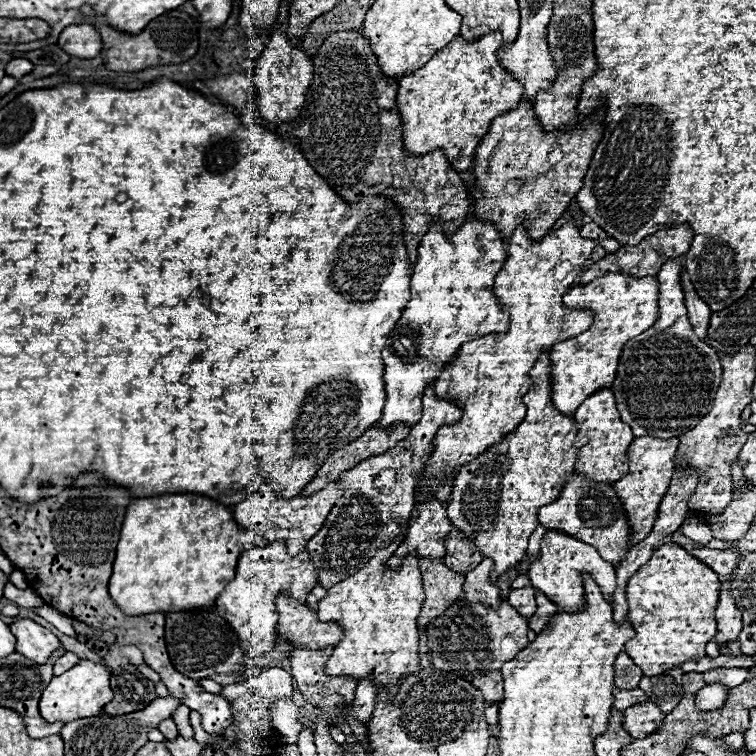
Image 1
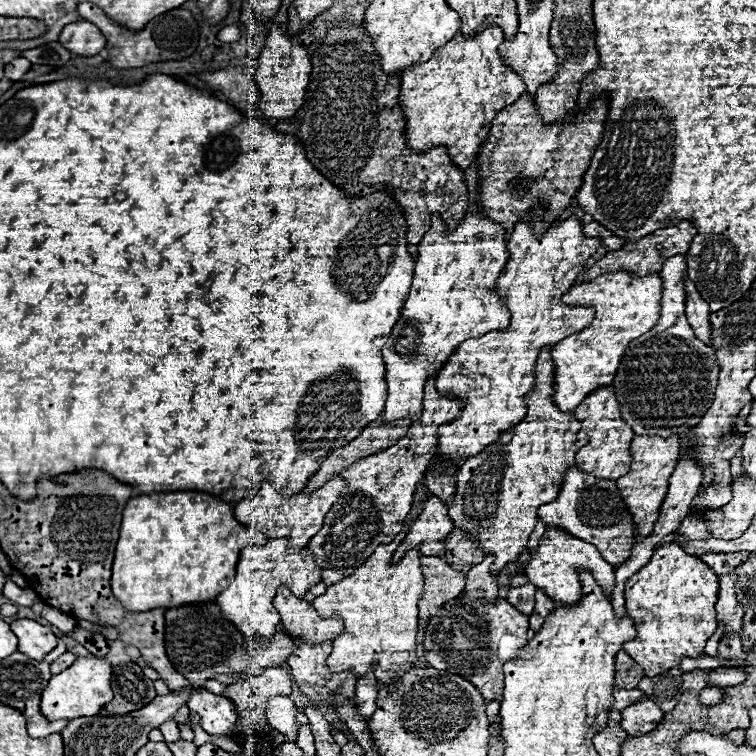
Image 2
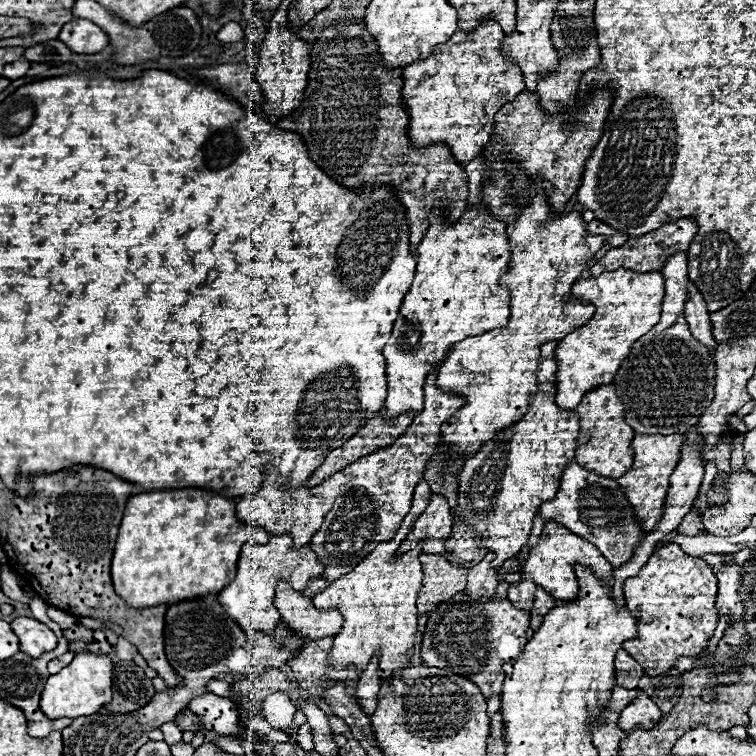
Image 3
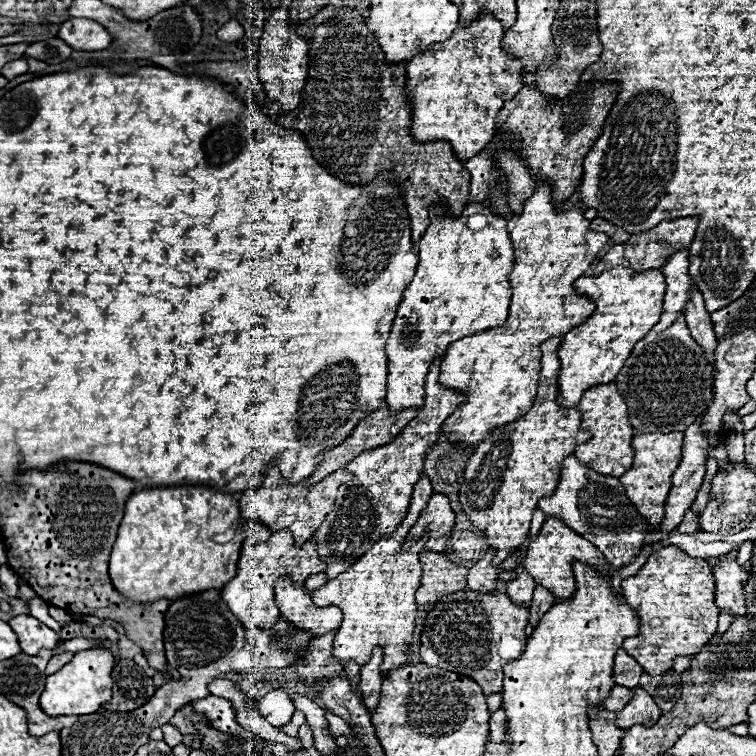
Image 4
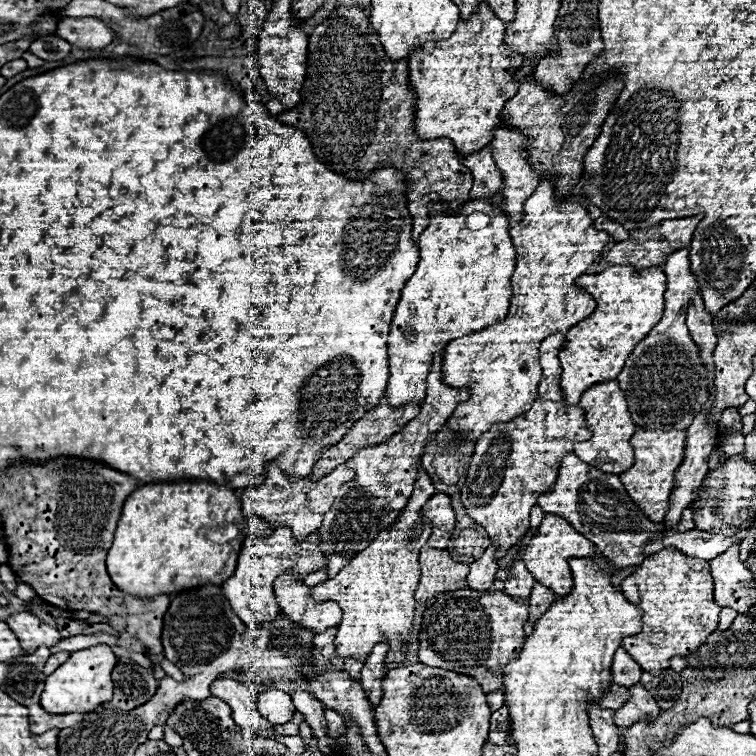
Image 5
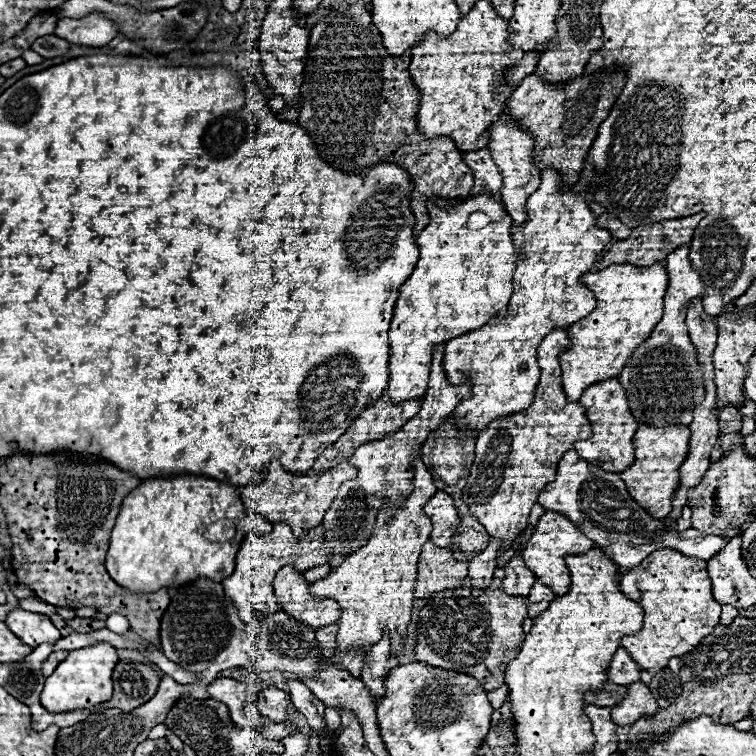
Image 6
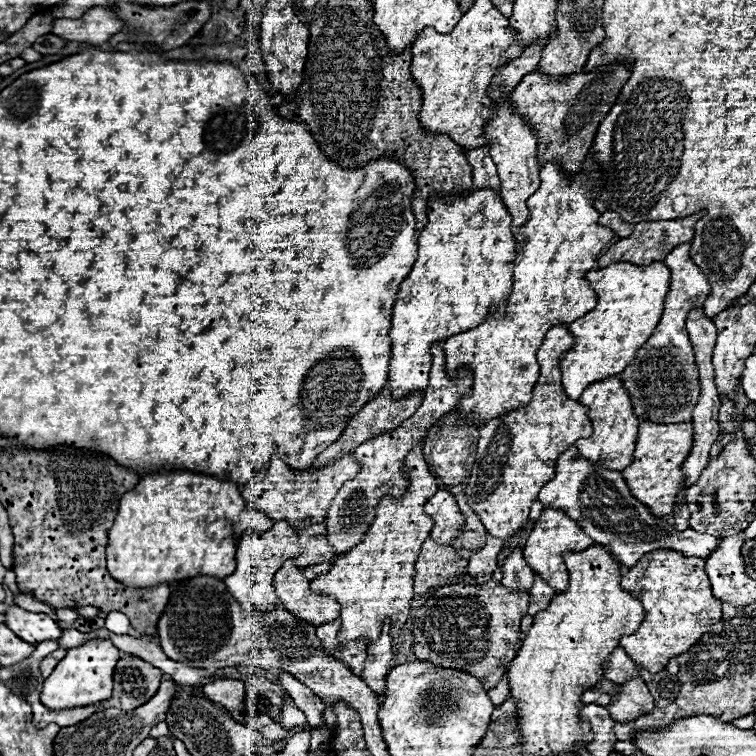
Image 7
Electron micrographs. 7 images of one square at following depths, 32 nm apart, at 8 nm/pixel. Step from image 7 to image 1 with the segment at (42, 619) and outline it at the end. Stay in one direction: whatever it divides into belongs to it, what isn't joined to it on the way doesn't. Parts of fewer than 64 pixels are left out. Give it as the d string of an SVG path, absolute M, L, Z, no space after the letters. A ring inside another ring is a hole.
M16 620L10 624L10 630L18 640L16 652L36 664L46 664L48 658L62 646L48 628L36 624L34 620Z

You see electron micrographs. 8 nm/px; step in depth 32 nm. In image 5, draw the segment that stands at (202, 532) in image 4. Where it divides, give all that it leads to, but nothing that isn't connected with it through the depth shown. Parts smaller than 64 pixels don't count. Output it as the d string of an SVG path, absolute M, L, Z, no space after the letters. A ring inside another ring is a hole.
M190 480L142 486L126 498L122 518L114 534L114 544L108 552L106 564L112 582L122 592L128 592L136 598L152 598L160 594L176 596L176 592L184 592L188 588L200 588L204 584L224 584L224 580L232 578L236 572L236 560L242 542L248 536L246 528L250 528L250 534L258 538L266 538L268 534L272 534L272 528L258 516L248 518L248 522L242 522L244 516L240 516L242 502L236 498L234 490L216 484ZM230 526L238 528L236 536L224 542L224 546L216 546L216 542L211 540L212 535L222 533ZM206 564L212 570L206 570ZM214 574L220 574L224 578L210 578Z

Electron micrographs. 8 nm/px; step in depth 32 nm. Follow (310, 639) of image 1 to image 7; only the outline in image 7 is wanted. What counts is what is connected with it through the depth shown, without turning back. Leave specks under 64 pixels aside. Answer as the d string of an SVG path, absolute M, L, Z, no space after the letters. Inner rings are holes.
M294 560L284 562L284 566L280 568L280 572L276 572L276 576L274 576L274 588L276 588L278 600L282 602L282 606L284 606L290 614L294 614L294 616L300 618L300 620L306 620L306 622L312 624L312 626L322 626L322 624L334 622L334 620L340 616L340 604L336 602L336 598L334 598L334 596L314 594L314 592L310 592L308 584L310 584L310 582L302 576L302 570L294 566Z

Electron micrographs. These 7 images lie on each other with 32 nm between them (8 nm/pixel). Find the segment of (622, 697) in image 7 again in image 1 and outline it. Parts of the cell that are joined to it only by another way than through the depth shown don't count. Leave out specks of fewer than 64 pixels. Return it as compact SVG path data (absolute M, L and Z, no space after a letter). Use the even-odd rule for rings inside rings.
M636 704L632 708L628 708L626 712L626 720L624 720L624 728L628 730L628 734L632 738L636 736L650 736L652 732L656 732L656 728L660 728L660 724L664 722L664 712L652 704Z

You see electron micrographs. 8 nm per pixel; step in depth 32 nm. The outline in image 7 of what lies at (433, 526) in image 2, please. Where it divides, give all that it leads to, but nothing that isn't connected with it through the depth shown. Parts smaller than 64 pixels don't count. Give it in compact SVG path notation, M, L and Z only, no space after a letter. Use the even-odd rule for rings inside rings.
M438 490L426 504L424 512L434 520L434 528L430 532L432 540L440 544L450 544L464 524L464 516L460 514L456 500L450 492Z

